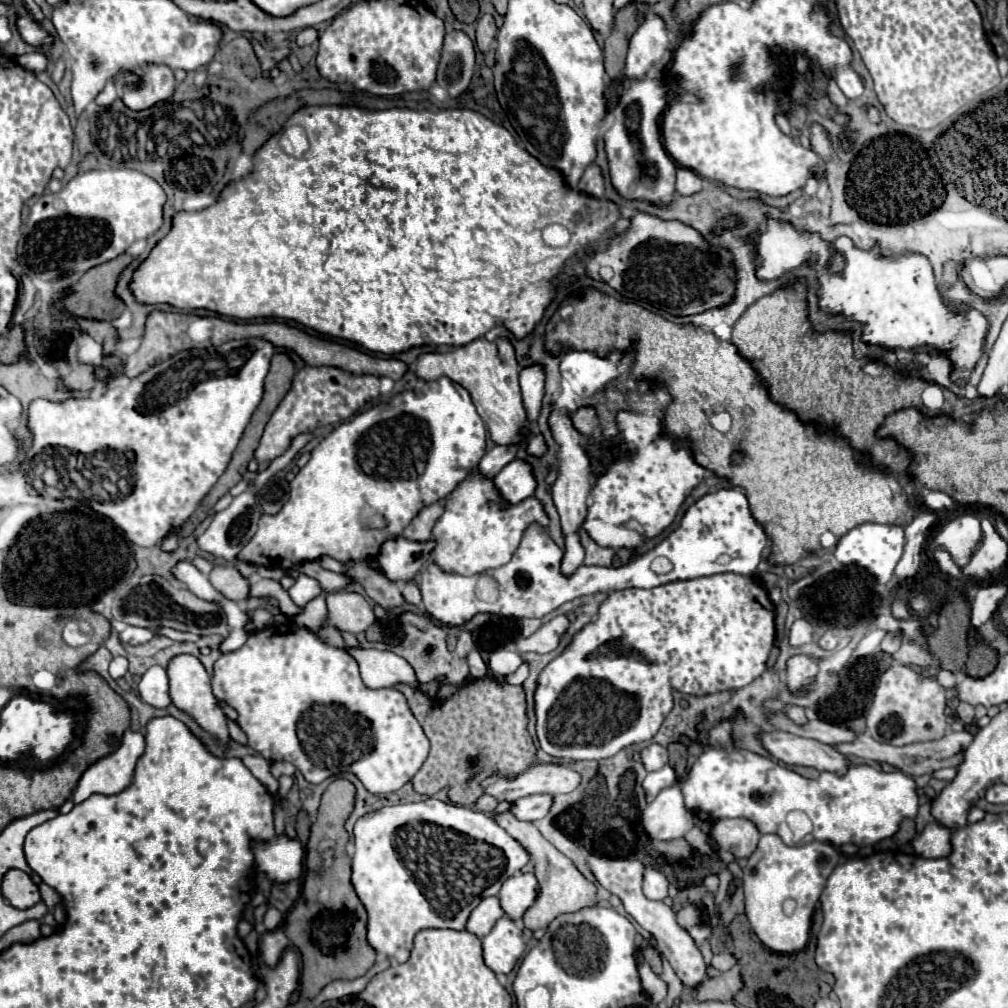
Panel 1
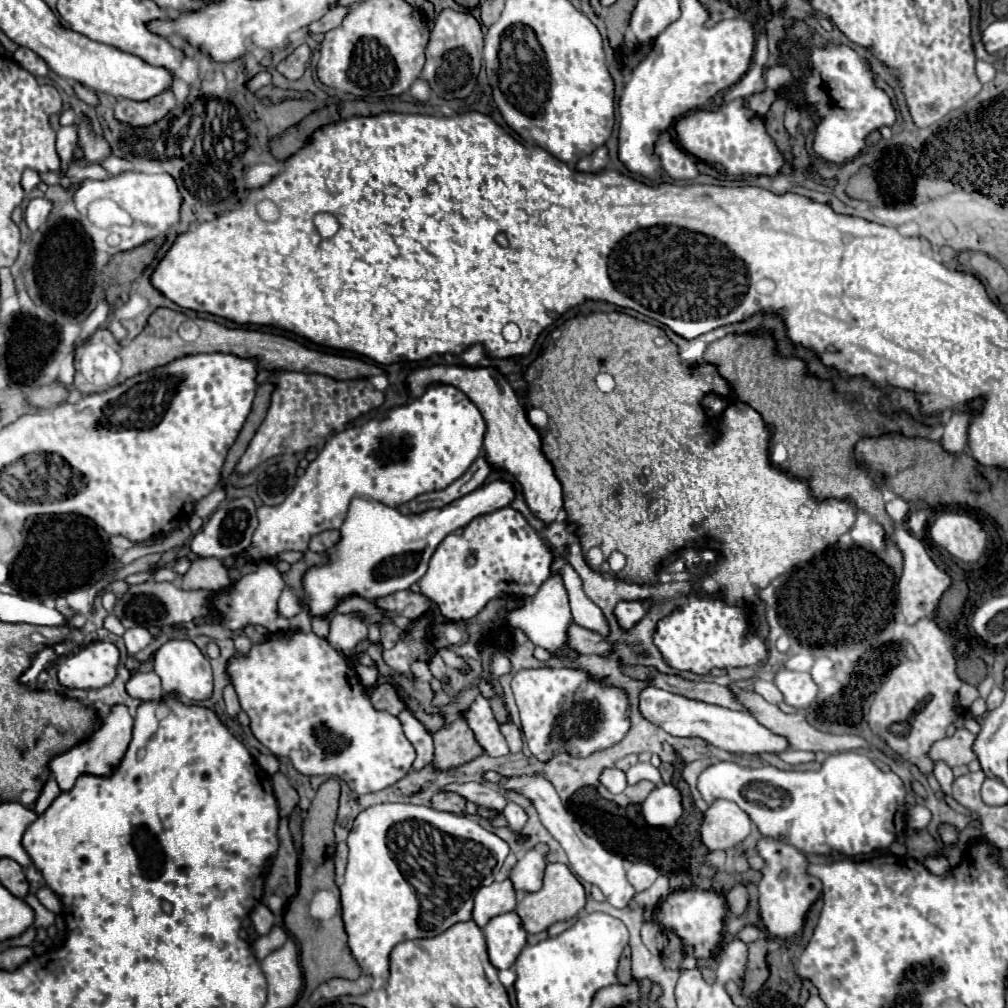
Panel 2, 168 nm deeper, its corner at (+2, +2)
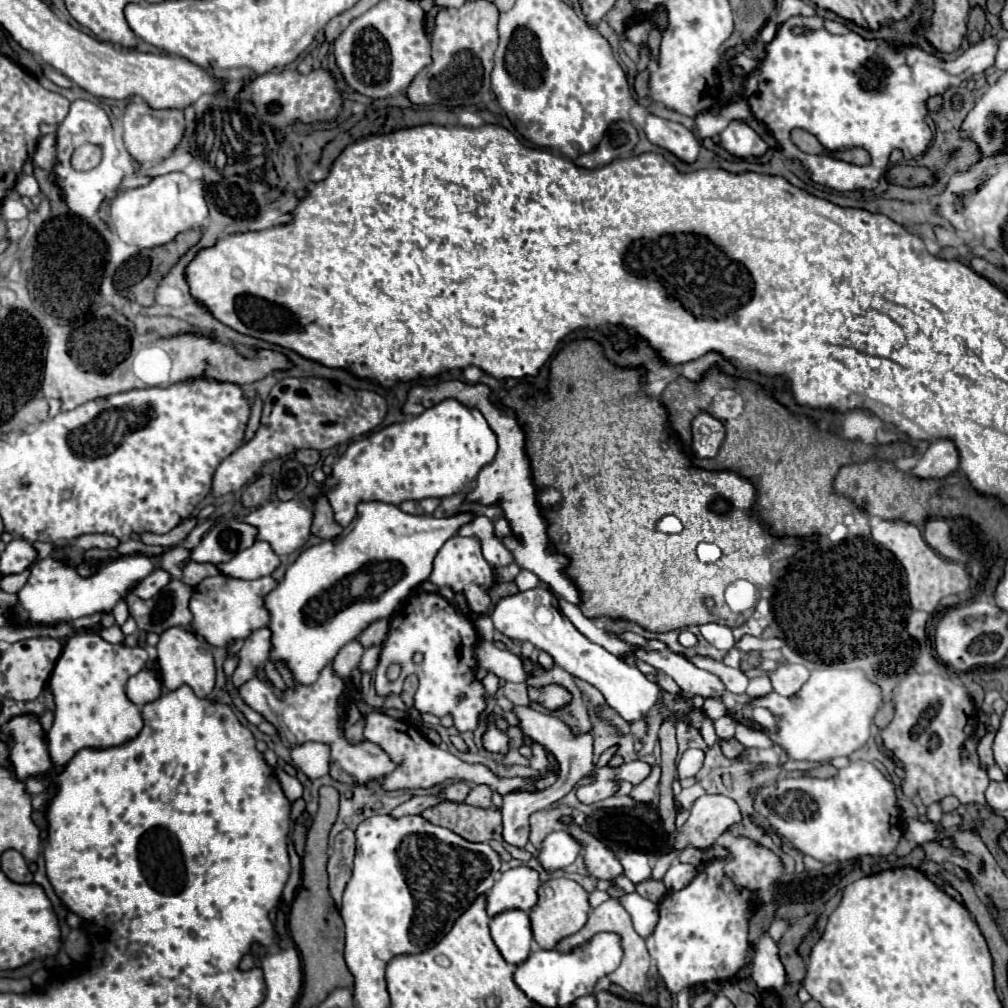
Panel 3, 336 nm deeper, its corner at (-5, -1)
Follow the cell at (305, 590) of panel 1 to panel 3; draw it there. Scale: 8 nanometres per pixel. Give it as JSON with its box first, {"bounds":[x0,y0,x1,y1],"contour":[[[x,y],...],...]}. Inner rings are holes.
{"bounds":[232,627,272,687],"contour":[[[262,627],[244,641],[244,647],[238,653],[240,665],[236,667],[236,671],[232,675],[234,685],[240,687],[246,681],[250,681],[256,675],[256,669],[268,661],[270,653],[272,653],[272,631],[270,631],[270,627]]]}

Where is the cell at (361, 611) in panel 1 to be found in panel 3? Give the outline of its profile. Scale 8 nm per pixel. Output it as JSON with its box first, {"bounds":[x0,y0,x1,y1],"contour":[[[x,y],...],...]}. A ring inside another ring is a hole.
{"bounds":[334,639,364,679],"contour":[[[352,639],[350,643],[346,643],[338,655],[334,657],[334,669],[336,673],[342,677],[342,679],[348,679],[350,677],[350,671],[360,663],[362,659],[362,653],[364,653],[364,647],[360,645],[358,639]]]}

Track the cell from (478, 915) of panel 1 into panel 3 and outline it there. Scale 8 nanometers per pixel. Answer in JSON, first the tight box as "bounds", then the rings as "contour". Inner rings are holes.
{"bounds":[486,865,538,917],"contour":[[[526,865],[502,873],[500,881],[486,893],[488,917],[496,917],[510,909],[530,911],[538,899],[538,873]]]}

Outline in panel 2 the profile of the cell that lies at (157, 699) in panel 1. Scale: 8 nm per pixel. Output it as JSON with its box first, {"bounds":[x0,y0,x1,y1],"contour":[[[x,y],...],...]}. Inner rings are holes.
{"bounds":[125,672,163,700],"contour":[[[135,672],[125,684],[125,690],[131,698],[137,700],[159,700],[163,696],[161,680],[155,672]]]}

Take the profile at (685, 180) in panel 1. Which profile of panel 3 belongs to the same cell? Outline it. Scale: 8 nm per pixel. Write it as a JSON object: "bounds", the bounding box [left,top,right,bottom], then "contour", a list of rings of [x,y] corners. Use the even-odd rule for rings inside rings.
{"bounds":[644,115,700,165],"contour":[[[648,115],[644,131],[646,131],[646,137],[654,145],[660,145],[662,149],[670,151],[680,161],[684,161],[688,165],[696,163],[698,153],[700,153],[700,143],[698,143],[696,135],[692,131],[688,131],[684,125],[656,117],[656,115]]]}

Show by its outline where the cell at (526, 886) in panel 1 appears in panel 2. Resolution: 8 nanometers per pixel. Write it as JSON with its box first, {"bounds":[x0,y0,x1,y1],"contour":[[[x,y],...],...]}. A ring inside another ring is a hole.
{"bounds":[511,844,547,892],"contour":[[[537,844],[527,850],[511,872],[511,882],[519,892],[537,892],[541,888],[543,872],[547,868],[547,844]]]}

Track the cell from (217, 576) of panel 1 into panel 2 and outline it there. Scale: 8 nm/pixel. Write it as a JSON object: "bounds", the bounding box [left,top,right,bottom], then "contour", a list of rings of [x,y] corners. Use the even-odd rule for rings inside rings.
{"bounds":[183,558,229,590],"contour":[[[197,558],[183,574],[183,590],[221,590],[229,586],[229,576],[217,558]]]}

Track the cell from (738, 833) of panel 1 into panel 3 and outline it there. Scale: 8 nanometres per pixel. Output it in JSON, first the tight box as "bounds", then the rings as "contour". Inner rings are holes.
{"bounds":[674,795,742,851],"contour":[[[704,795],[696,799],[688,823],[678,831],[674,851],[684,849],[686,845],[708,851],[716,845],[720,835],[740,821],[742,813],[734,799],[724,795]]]}

